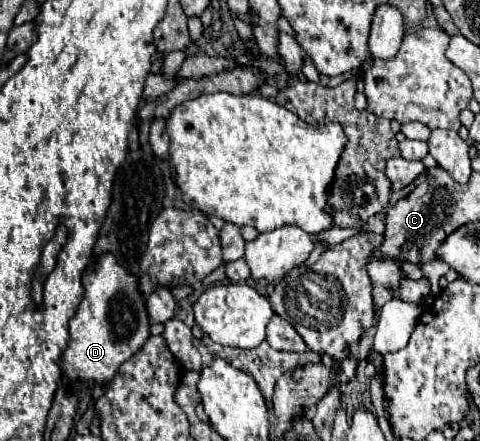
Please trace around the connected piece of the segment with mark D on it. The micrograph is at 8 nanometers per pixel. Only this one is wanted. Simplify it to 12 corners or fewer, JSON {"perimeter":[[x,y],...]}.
{"perimeter":[[111,253],[85,271],[59,365],[107,383],[149,337],[137,277]]}

